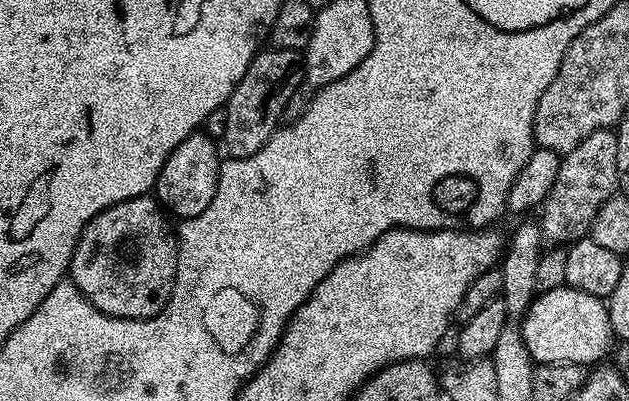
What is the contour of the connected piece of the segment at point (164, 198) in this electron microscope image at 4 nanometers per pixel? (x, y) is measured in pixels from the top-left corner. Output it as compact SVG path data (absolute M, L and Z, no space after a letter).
M196 132L190 134L185 140L181 140L181 144L173 148L169 160L165 160L155 181L153 194L160 206L170 211L172 215L176 214L176 219L197 217L209 207L218 186L221 165L218 149L220 150L220 147L216 139L208 137L203 132Z

